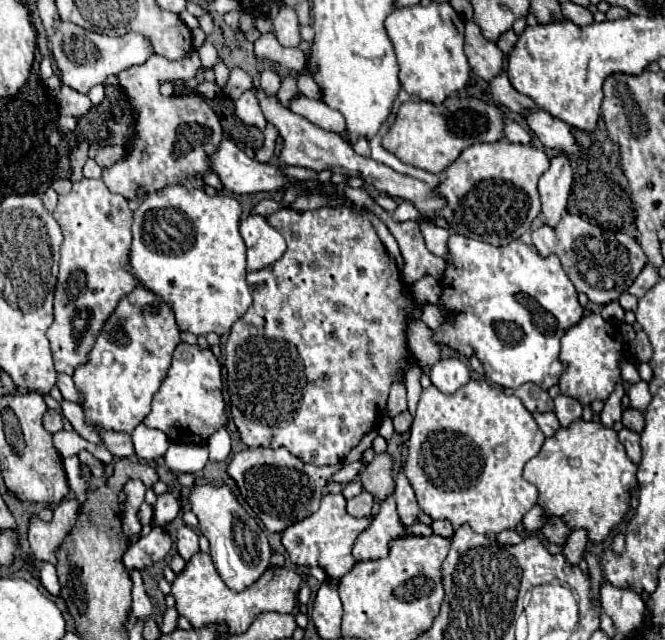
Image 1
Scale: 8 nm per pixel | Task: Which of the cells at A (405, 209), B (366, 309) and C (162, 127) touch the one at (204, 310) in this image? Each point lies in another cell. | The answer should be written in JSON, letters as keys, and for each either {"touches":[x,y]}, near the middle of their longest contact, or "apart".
{"A":"apart","B":{"touches":[249,304]},"C":{"touches":[162,187]}}

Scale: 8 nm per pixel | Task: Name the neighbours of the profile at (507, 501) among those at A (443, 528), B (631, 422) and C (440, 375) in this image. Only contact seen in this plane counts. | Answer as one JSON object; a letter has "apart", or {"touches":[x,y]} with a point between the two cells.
{"A":{"touches":[448,520]},"B":"apart","C":{"touches":[449,393]}}

